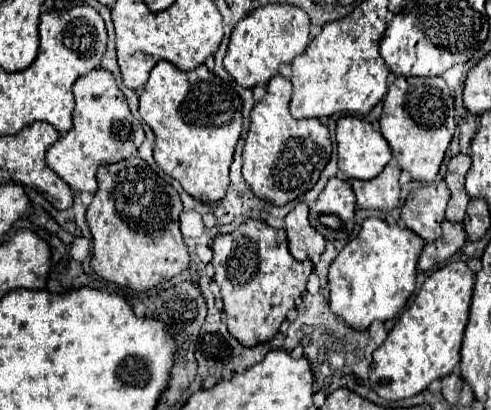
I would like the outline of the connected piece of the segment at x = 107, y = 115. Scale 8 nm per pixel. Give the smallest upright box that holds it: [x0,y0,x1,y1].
[47,68,145,194]

